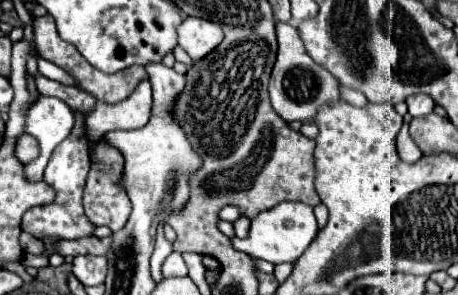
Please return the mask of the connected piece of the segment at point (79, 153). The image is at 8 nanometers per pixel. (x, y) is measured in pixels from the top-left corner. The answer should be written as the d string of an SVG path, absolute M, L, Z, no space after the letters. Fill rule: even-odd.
M74 113L76 125L72 133L54 149L46 171L44 171L44 181L54 187L56 191L56 201L50 205L40 205L32 207L24 213L22 217L22 231L34 235L34 237L62 237L62 239L78 239L78 237L88 237L94 233L92 223L86 219L84 209L82 209L82 187L86 183L86 175L90 169L90 155L88 155L88 145L82 141L84 135L84 117L82 113Z

